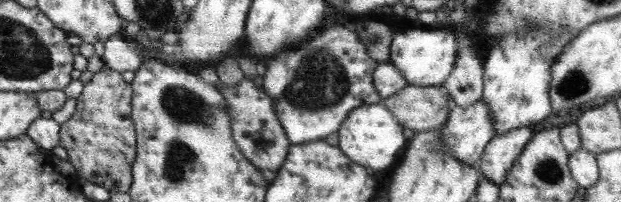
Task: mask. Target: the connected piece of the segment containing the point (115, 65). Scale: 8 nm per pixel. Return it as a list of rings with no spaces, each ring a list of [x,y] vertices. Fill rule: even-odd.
[[[123,33],[109,37],[103,43],[103,55],[100,59],[104,66],[116,73],[134,74],[142,60],[127,45],[128,38]]]

